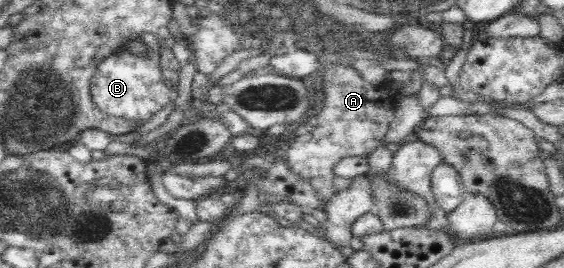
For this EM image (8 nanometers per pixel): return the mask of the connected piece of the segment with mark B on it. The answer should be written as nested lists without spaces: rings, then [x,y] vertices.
[[[151,33],[143,34],[140,38],[152,49],[150,58],[135,58],[127,52],[124,45],[117,53],[98,64],[94,76],[90,80],[90,98],[95,108],[110,117],[122,118],[128,122],[143,122],[151,120],[159,111],[165,110],[174,104],[178,96],[178,90],[174,90],[165,81],[162,74],[162,62],[160,61],[160,43],[158,38]]]

